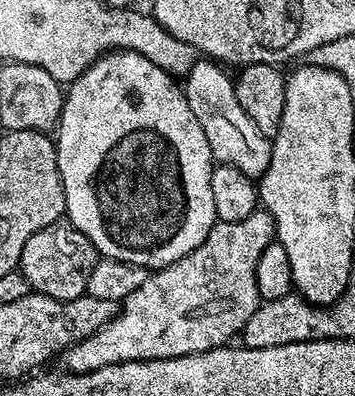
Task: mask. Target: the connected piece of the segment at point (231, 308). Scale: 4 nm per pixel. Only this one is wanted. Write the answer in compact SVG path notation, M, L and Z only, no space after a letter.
M263 208L251 212L247 220L217 221L199 248L187 252L183 260L175 260L175 264L150 272L147 280L143 280L143 284L139 284L139 288L135 288L135 292L120 303L117 315L110 322L103 324L99 332L87 336L87 340L65 351L64 369L71 374L90 374L95 372L95 368L120 362L191 356L232 343L262 303L259 284L255 282L255 270L259 268L259 256L263 256L263 250L274 242L276 232L273 218Z

